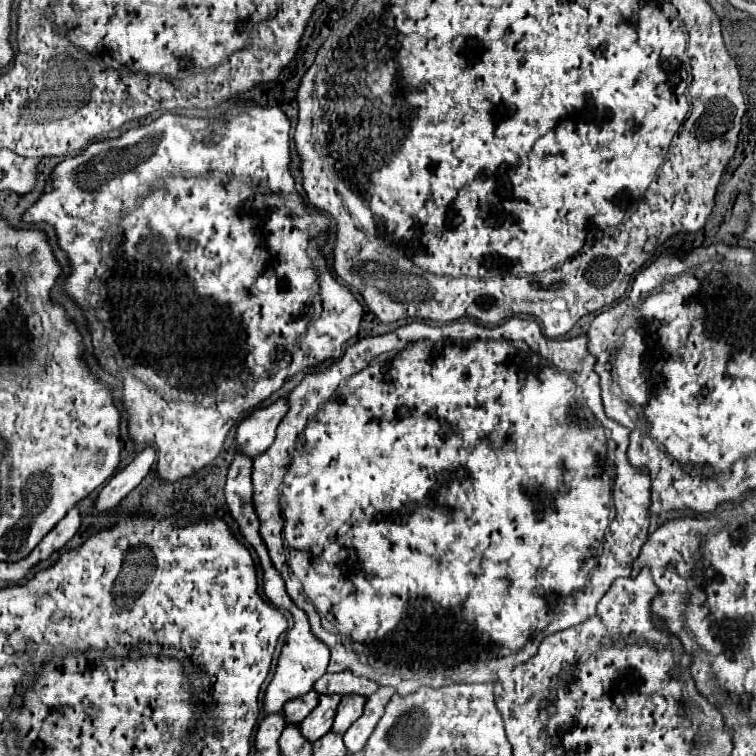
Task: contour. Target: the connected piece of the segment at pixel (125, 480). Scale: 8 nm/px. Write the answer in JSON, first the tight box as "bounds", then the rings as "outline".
{"bounds":[94,449,156,513],"outline":[[[144,449],[134,457],[134,461],[130,465],[126,465],[122,471],[112,475],[110,481],[106,483],[106,487],[100,491],[100,495],[94,501],[96,511],[106,513],[106,511],[114,509],[150,473],[154,459],[156,459],[156,451]]]}

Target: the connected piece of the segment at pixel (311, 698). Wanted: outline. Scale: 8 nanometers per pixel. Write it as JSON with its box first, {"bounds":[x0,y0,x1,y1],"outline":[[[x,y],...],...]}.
{"bounds":[282,691,318,725],"outline":[[[312,691],[302,695],[302,699],[294,699],[294,701],[286,703],[286,707],[282,709],[284,723],[286,725],[300,725],[316,705],[318,705],[318,695],[314,695]]]}

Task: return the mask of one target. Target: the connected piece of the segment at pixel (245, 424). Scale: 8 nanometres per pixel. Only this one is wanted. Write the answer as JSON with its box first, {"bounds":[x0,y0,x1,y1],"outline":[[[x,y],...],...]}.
{"bounds":[236,399,286,459],"outline":[[[280,399],[270,407],[258,409],[252,415],[248,415],[238,425],[236,451],[250,459],[264,453],[274,441],[274,433],[282,419],[282,413],[286,413],[286,399]]]}

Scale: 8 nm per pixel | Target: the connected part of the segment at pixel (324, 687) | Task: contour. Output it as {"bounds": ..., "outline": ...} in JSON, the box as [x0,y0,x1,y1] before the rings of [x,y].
{"bounds":[314,673,378,697],"outline":[[[338,673],[338,675],[322,675],[314,683],[314,691],[318,695],[362,695],[368,697],[378,689],[378,685],[366,677],[356,677],[350,673]]]}

